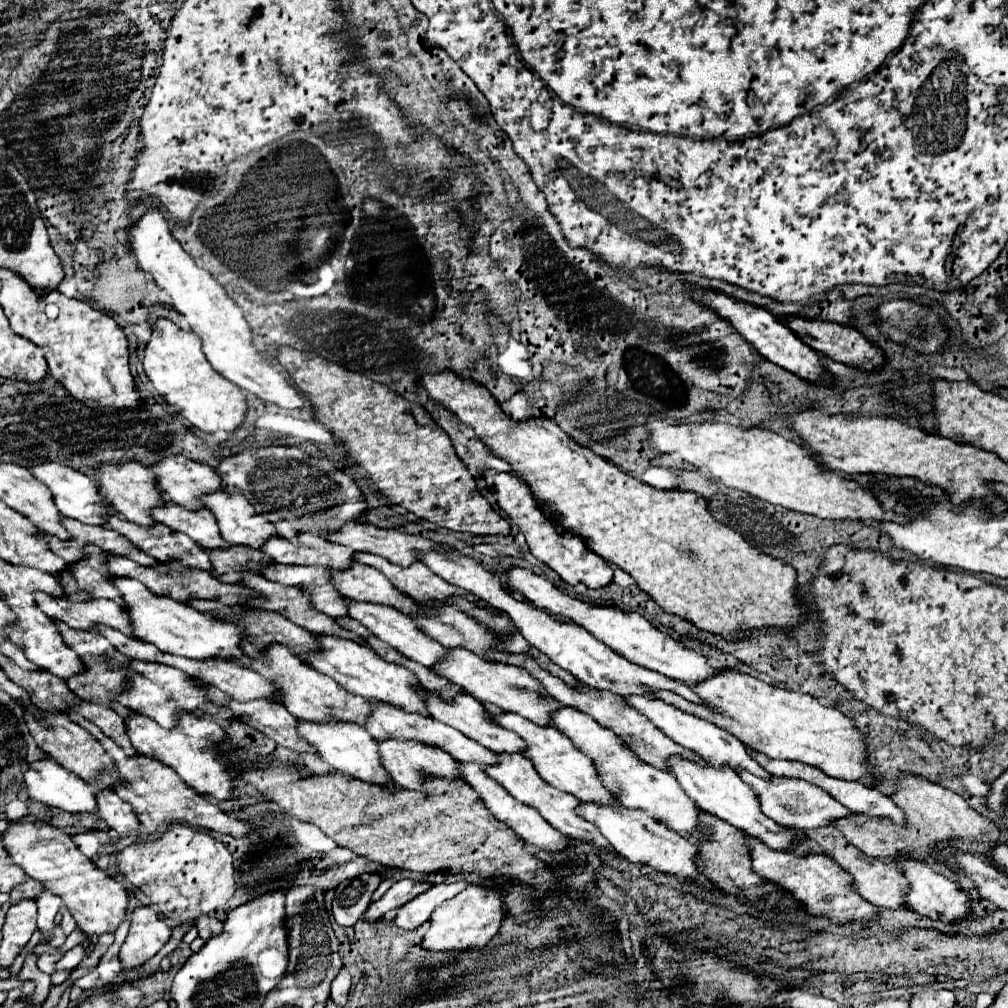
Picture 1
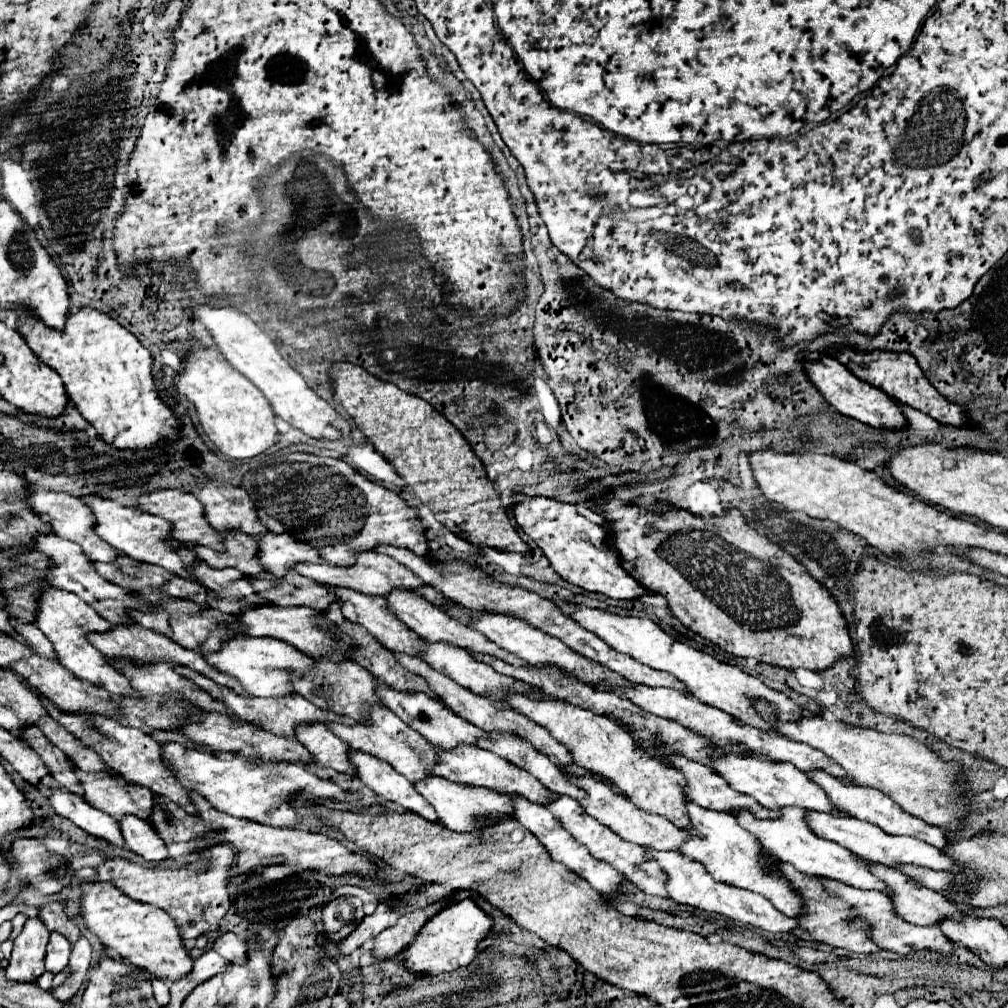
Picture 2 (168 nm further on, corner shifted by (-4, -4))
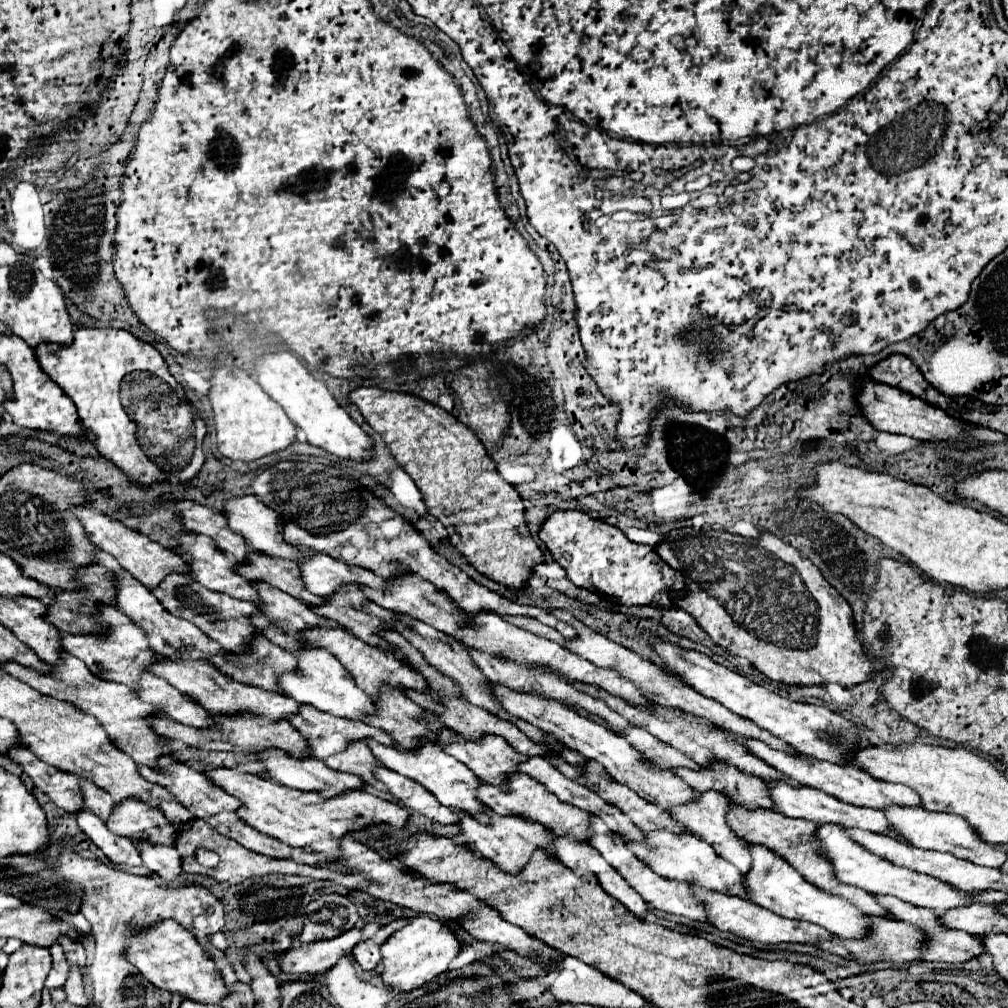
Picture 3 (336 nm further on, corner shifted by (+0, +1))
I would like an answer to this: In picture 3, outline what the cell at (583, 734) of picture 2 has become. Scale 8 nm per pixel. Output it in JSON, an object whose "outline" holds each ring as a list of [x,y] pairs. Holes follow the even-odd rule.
{"outline":[[[700,792],[700,796],[696,796],[690,804],[682,804],[682,806],[672,806],[670,808],[670,816],[680,822],[690,834],[700,836],[704,842],[708,842],[718,856],[726,858],[728,862],[732,862],[742,874],[746,874],[746,870],[750,870],[750,852],[746,850],[746,844],[730,830],[730,826],[726,824],[726,798],[718,792]]]}

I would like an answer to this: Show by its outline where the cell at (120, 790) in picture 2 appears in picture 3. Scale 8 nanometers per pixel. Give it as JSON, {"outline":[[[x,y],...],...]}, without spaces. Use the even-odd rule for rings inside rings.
{"outline":[[[126,798],[126,802],[114,804],[106,826],[118,836],[126,838],[148,838],[156,844],[174,844],[176,826],[166,820],[160,808],[146,806],[146,802],[136,798]]]}

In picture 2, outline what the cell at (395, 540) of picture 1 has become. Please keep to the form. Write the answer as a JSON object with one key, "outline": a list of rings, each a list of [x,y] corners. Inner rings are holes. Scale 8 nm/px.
{"outline":[[[376,547],[378,553],[386,553],[390,555],[392,559],[396,559],[398,563],[406,565],[408,569],[412,569],[424,583],[430,583],[432,587],[438,587],[438,591],[442,591],[446,597],[450,597],[454,603],[466,607],[466,609],[472,609],[472,611],[488,611],[488,613],[504,613],[504,615],[512,615],[516,619],[522,619],[526,621],[528,625],[532,625],[534,629],[540,629],[542,633],[550,635],[550,637],[556,637],[560,639],[564,645],[568,645],[574,653],[580,653],[584,655],[586,659],[594,661],[594,663],[600,663],[602,667],[608,667],[610,671],[622,675],[624,679],[628,679],[630,683],[638,683],[638,685],[646,685],[646,687],[670,687],[670,689],[676,689],[684,695],[692,695],[688,691],[688,687],[684,687],[682,681],[678,681],[676,677],[672,677],[670,673],[662,673],[662,671],[656,671],[656,669],[650,669],[648,665],[642,665],[638,661],[634,661],[632,657],[624,655],[624,653],[618,653],[614,651],[610,645],[606,645],[598,635],[586,631],[584,627],[580,627],[572,617],[566,617],[556,603],[532,593],[532,591],[526,591],[522,587],[510,587],[506,583],[498,583],[494,579],[490,579],[488,575],[484,575],[478,567],[470,567],[466,565],[464,561],[452,561],[452,563],[438,563],[438,565],[432,565],[428,563],[426,559],[414,555],[412,551],[402,551],[398,547]]]}

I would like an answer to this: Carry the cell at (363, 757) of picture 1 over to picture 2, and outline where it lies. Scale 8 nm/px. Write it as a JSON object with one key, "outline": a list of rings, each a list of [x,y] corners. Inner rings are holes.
{"outline":[[[352,751],[352,763],[356,767],[356,777],[376,795],[410,809],[428,821],[440,823],[434,807],[418,795],[414,783],[404,779],[404,775],[398,775],[398,771],[394,771],[388,763],[382,763],[382,759],[374,759],[372,755],[364,755],[362,751]]]}

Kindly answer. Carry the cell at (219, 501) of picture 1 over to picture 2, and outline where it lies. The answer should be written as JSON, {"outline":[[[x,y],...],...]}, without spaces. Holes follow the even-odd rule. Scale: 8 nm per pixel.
{"outline":[[[266,533],[262,539],[258,539],[258,543],[258,559],[262,559],[266,569],[278,579],[286,577],[288,569],[292,569],[296,563],[324,563],[316,545],[300,543],[286,533]]]}

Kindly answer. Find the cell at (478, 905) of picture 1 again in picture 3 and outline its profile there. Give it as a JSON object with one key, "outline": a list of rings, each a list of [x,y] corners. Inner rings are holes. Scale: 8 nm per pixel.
{"outline":[[[418,916],[408,926],[394,932],[382,946],[382,980],[392,986],[396,992],[410,992],[424,984],[430,984],[434,978],[448,970],[448,964],[460,952],[458,934],[444,922],[430,916]]]}

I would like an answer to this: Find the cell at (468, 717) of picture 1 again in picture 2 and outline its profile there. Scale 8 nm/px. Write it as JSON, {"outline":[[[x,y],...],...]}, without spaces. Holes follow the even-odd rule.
{"outline":[[[488,733],[488,735],[490,735],[488,739],[478,739],[480,749],[492,751],[500,755],[502,759],[510,761],[512,765],[526,769],[530,775],[534,775],[540,783],[544,783],[550,791],[558,795],[568,795],[578,801],[586,797],[586,793],[580,787],[572,785],[558,771],[558,767],[554,767],[550,759],[546,759],[546,755],[542,755],[540,751],[534,751],[534,747],[526,743],[526,739],[518,739],[516,735],[500,735],[500,733]]]}

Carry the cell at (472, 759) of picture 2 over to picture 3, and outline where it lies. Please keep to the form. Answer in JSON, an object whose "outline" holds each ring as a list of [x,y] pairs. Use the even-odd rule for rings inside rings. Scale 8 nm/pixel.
{"outline":[[[522,772],[506,774],[506,780],[504,780],[502,786],[494,786],[494,784],[488,784],[488,782],[480,780],[478,790],[476,790],[476,798],[480,798],[482,804],[490,806],[494,812],[498,812],[502,816],[522,814],[522,816],[528,816],[534,822],[550,826],[558,834],[570,834],[578,840],[588,840],[590,838],[586,812],[578,810],[576,806],[570,806],[568,802],[558,802],[558,798],[554,798],[554,794],[544,790],[544,786],[540,782],[534,782],[534,778],[530,778],[528,774],[522,774]]]}

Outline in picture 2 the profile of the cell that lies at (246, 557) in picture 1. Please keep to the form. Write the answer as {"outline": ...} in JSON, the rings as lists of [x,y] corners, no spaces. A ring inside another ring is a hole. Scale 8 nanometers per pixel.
{"outline":[[[288,571],[274,589],[260,589],[260,595],[266,595],[274,605],[280,607],[312,607],[316,611],[326,611],[338,597],[332,593],[328,585],[322,585],[314,579],[302,577],[296,571]]]}

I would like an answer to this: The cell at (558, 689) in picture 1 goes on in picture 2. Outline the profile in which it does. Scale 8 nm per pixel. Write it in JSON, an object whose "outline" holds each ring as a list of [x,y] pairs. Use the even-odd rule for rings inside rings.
{"outline":[[[666,755],[666,759],[686,775],[688,785],[686,793],[690,801],[694,801],[700,807],[712,809],[712,811],[724,811],[734,815],[740,809],[750,811],[756,819],[778,819],[778,811],[766,811],[764,807],[758,807],[750,795],[742,795],[734,791],[720,775],[712,773],[706,765],[688,761],[680,755]]]}

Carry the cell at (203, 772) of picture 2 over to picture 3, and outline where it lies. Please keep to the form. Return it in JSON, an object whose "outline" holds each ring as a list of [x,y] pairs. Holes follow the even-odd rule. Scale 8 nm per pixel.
{"outline":[[[206,766],[206,776],[238,798],[242,806],[238,808],[238,816],[256,828],[262,834],[274,836],[288,846],[312,846],[314,852],[328,854],[330,858],[338,856],[338,838],[346,832],[362,830],[364,826],[388,822],[394,828],[402,828],[408,820],[408,810],[400,808],[398,804],[386,802],[378,796],[372,796],[364,790],[350,790],[346,794],[338,794],[334,798],[322,798],[318,792],[304,792],[304,790],[290,790],[288,786],[276,784],[270,778],[262,778],[248,772],[238,772],[236,768],[212,768]]]}

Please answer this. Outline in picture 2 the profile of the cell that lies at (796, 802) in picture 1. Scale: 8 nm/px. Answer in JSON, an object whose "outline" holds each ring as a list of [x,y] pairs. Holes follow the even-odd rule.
{"outline":[[[808,811],[808,823],[810,823],[812,831],[816,831],[820,837],[830,839],[834,843],[840,843],[842,847],[850,849],[854,855],[858,855],[858,857],[862,857],[870,863],[880,863],[880,865],[886,865],[886,867],[896,867],[898,863],[904,863],[904,865],[916,865],[916,867],[926,867],[926,869],[934,869],[934,871],[950,871],[952,875],[962,873],[962,867],[958,867],[948,855],[944,855],[944,851],[938,851],[936,847],[930,847],[928,843],[922,843],[918,839],[888,835],[880,827],[876,827],[868,821]]]}

